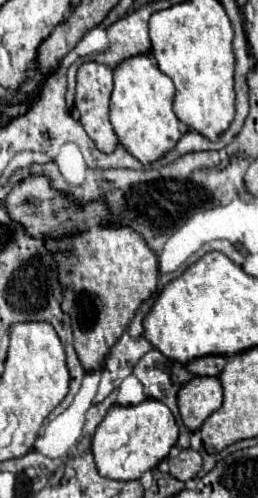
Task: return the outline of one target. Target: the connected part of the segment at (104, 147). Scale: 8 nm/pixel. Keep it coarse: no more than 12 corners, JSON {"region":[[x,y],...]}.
{"region":[[86,61],[76,75],[75,108],[88,137],[112,153],[108,121],[112,69]]}

